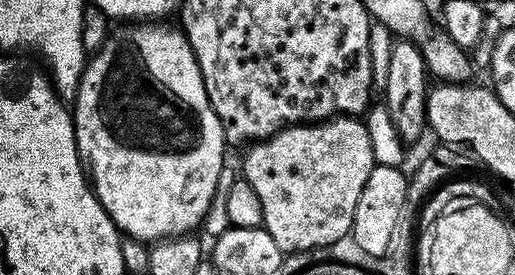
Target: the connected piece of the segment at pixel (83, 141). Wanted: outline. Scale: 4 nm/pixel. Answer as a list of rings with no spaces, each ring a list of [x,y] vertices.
[[[124,22],[113,27],[107,42],[96,52],[91,53],[90,59],[85,63],[84,73],[78,82],[74,107],[71,109],[72,123],[76,126],[76,145],[80,151],[80,159],[86,165],[92,191],[96,193],[98,202],[125,237],[145,242],[159,242],[197,231],[195,228],[203,222],[204,215],[207,214],[208,207],[211,206],[212,199],[216,196],[216,187],[220,184],[220,171],[224,168],[224,148],[226,149],[220,119],[210,106],[210,98],[206,94],[202,70],[198,66],[188,37],[179,27],[167,28],[164,24],[167,23]]]

